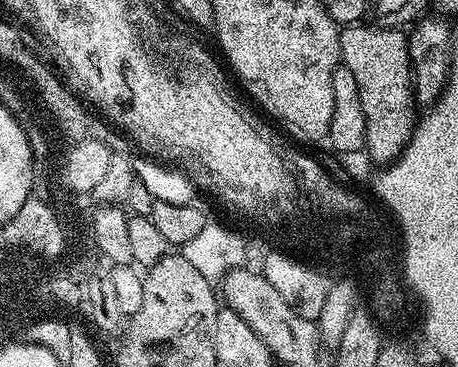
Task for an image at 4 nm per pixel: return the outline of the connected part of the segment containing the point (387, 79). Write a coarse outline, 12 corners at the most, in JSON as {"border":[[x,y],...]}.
{"border":[[340,31],[365,110],[366,155],[386,166],[417,127],[407,36]]}

